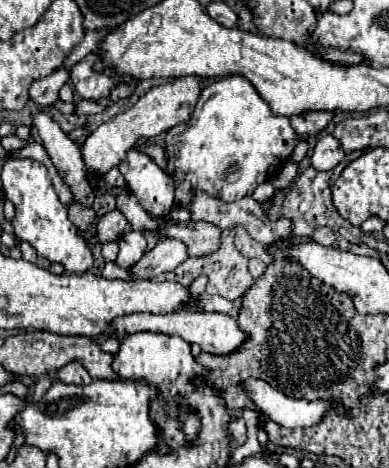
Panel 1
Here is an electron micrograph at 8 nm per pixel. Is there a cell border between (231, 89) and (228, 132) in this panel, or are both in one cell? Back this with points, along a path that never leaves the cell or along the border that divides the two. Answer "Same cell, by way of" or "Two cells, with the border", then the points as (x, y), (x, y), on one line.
Same cell, by way of (230, 111)

